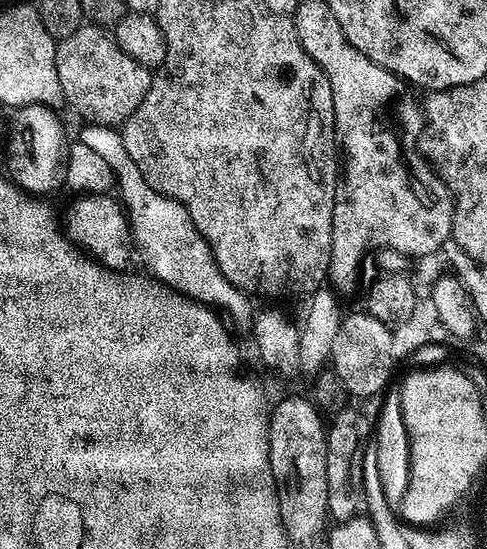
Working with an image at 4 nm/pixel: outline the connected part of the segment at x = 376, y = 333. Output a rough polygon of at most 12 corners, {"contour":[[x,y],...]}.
{"contour":[[342,317],[329,364],[352,397],[375,396],[397,366],[392,329]]}

